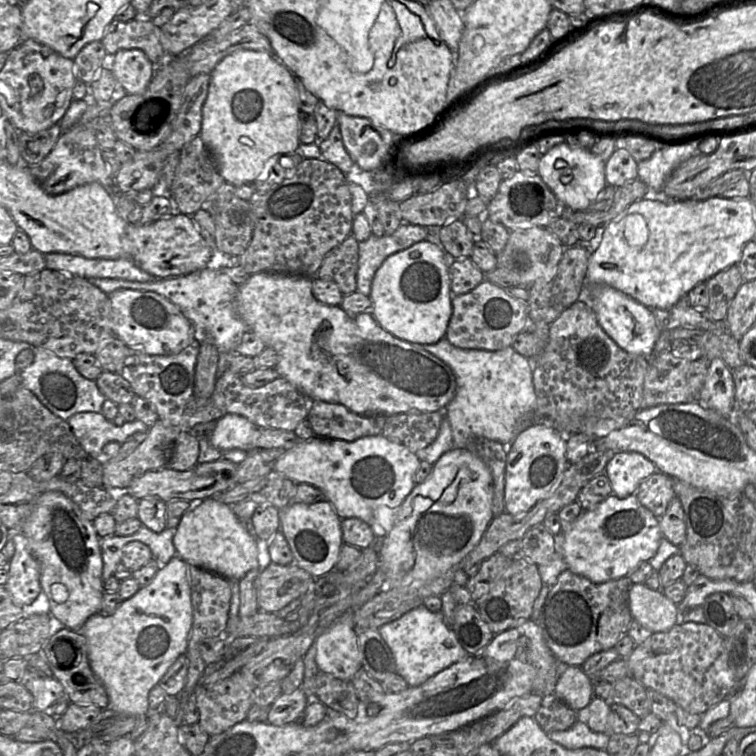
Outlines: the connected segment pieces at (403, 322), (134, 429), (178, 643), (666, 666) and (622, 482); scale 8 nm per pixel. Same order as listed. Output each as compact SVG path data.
M428 239L386 258L374 275L369 295L372 301L371 313L378 324L397 338L420 345L435 344L445 337L452 315L449 261L442 247Z
M80 412L67 420L74 436L86 453L98 458L103 447L109 442L124 443L130 436L138 432L146 432L147 427L136 419L116 426L100 412Z
M179 556L173 557L162 569L158 570L147 586L141 587L131 598L123 600L113 614L94 614L79 630L86 642L90 667L108 695L107 708L138 718L148 717L150 690L158 685L176 659L185 654L192 628L191 590L187 566L188 563Z
M706 623L675 624L668 631L652 633L643 643L635 646L626 661L635 680L646 688L655 689L692 714L704 714L730 693L740 689L740 682L729 665L724 638Z
M618 452L609 460L604 473L610 480L612 494L625 498L634 494L639 484L656 471L656 466L642 454Z

